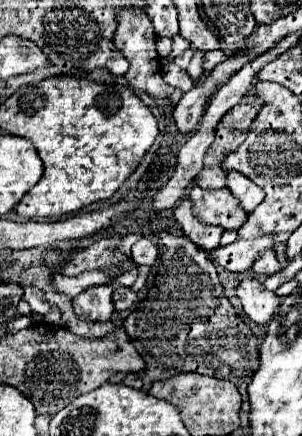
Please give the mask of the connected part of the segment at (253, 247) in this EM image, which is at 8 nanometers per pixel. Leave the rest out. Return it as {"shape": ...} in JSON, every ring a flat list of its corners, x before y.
{"shape":[[260,236,252,240,234,240,228,246,220,246,210,252,210,258,218,262,228,272,244,272,250,270,260,250,274,248,272,236]]}

